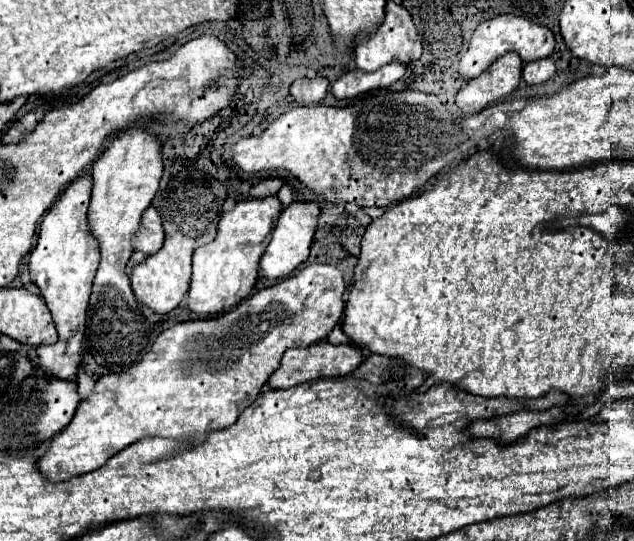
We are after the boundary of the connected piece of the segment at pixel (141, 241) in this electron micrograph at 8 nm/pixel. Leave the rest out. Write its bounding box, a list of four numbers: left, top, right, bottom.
[135,206,165,256]

